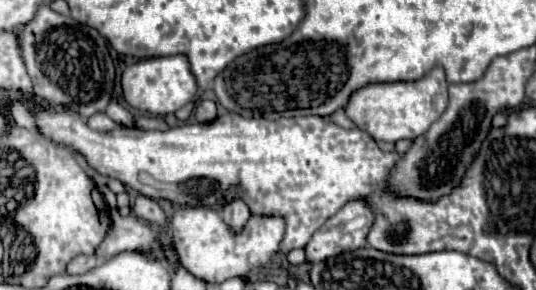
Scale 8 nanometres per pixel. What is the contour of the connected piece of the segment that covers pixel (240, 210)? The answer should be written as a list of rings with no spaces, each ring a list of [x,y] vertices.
[[[233,200],[231,204],[227,204],[223,208],[223,220],[225,220],[225,224],[229,224],[231,232],[241,232],[241,228],[247,224],[249,216],[251,216],[249,208],[241,200]]]

